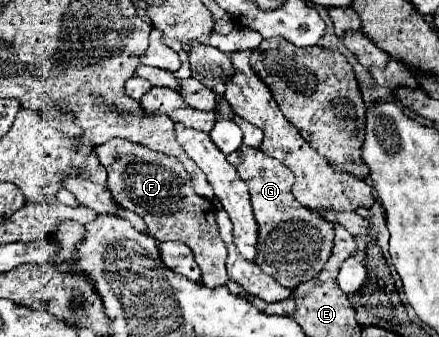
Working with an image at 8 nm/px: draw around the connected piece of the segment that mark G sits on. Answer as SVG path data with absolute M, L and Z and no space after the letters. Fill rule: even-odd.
M248 145L240 147L240 163L236 165L236 171L248 185L252 213L258 221L256 265L288 289L320 273L334 247L334 229L318 213L296 203L292 197L292 171L280 161L268 157L262 149L252 149Z

